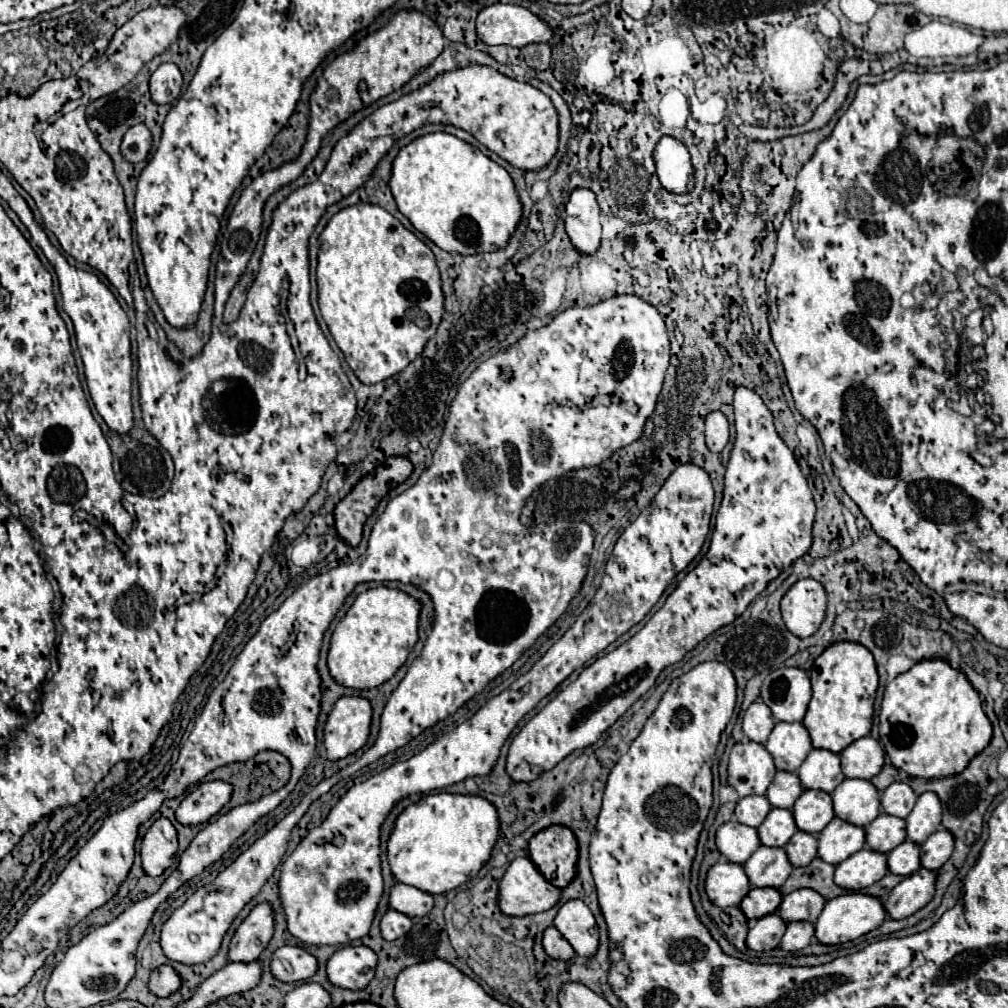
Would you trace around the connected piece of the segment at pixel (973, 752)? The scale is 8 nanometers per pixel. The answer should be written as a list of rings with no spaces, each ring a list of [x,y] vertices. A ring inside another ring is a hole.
[[[931,658],[917,662],[911,670],[899,674],[887,684],[879,714],[879,734],[881,744],[885,746],[885,752],[895,768],[917,778],[943,778],[965,770],[965,766],[991,742],[993,726],[983,712],[979,692],[971,686],[967,676],[961,670],[951,668],[947,660]]]

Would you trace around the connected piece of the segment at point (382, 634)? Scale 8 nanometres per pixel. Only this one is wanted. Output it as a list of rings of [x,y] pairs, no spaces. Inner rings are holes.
[[[379,586],[357,596],[345,618],[337,624],[327,656],[333,678],[347,688],[375,688],[387,682],[407,660],[419,640],[421,602],[413,596]]]

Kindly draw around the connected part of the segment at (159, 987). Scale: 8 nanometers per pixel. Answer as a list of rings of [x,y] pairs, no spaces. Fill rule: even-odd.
[[[163,964],[151,972],[149,990],[157,996],[169,996],[181,988],[181,976],[175,968]]]

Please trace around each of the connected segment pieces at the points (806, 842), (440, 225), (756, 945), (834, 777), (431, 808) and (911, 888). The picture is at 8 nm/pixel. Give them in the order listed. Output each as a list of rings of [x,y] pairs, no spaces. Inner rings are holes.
[[[799,830],[797,834],[793,834],[793,838],[789,840],[789,844],[785,846],[789,860],[793,862],[793,866],[807,866],[815,856],[817,856],[817,836]]]
[[[445,132],[421,136],[409,146],[405,146],[393,162],[389,186],[399,210],[409,218],[415,230],[425,234],[441,250],[457,252],[463,256],[505,248],[523,214],[523,204],[517,196],[509,172],[497,162],[493,162],[489,156],[485,156],[479,148],[473,148],[471,144]]]
[[[777,912],[767,914],[763,918],[757,918],[757,920],[751,920],[747,946],[757,952],[773,950],[779,946],[785,930],[787,930],[787,922]]]
[[[813,748],[801,768],[797,770],[803,788],[813,788],[813,790],[825,790],[833,792],[837,784],[845,780],[845,774],[841,772],[841,760],[839,754],[823,750],[823,748]]]
[[[439,792],[407,806],[389,838],[389,864],[393,876],[429,894],[445,894],[469,882],[489,860],[499,838],[499,812],[483,796]]]
[[[919,868],[919,872],[899,882],[891,890],[891,896],[885,900],[889,918],[893,920],[907,918],[917,910],[921,910],[925,904],[929,904],[935,894],[935,880],[937,880],[937,872]]]

